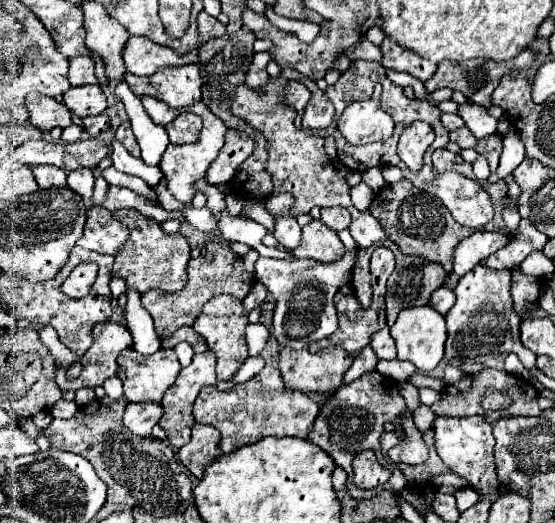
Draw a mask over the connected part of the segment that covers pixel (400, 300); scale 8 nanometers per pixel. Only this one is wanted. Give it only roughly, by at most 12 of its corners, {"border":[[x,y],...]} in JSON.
{"border":[[390,240],[396,268],[384,296],[388,326],[400,310],[426,306],[444,284],[440,264],[402,254]]}

